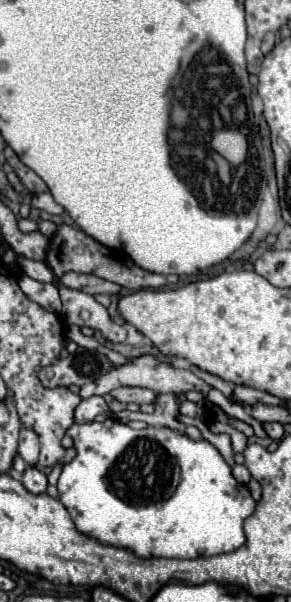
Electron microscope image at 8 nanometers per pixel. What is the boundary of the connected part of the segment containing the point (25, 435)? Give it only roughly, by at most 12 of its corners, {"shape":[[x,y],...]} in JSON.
{"shape":[[20,431],[18,453],[28,465],[38,463],[38,435]]}

